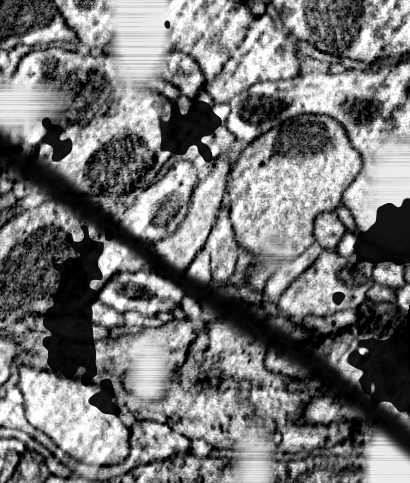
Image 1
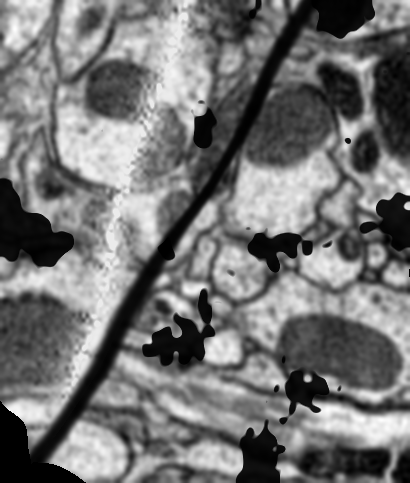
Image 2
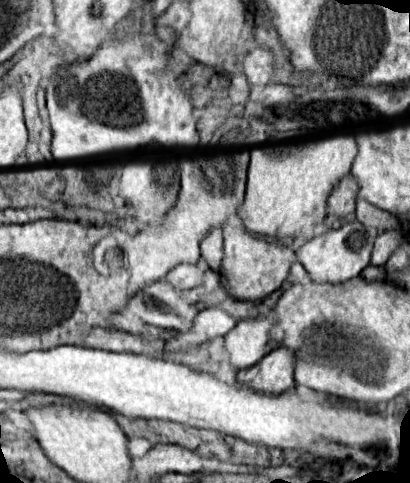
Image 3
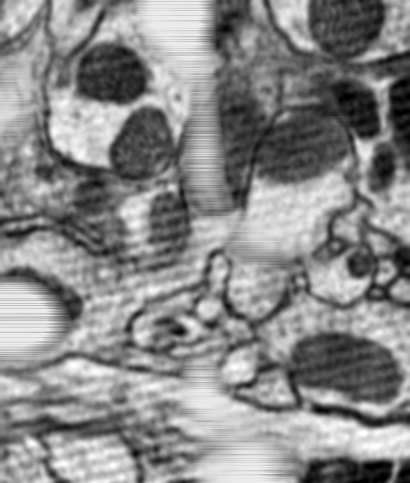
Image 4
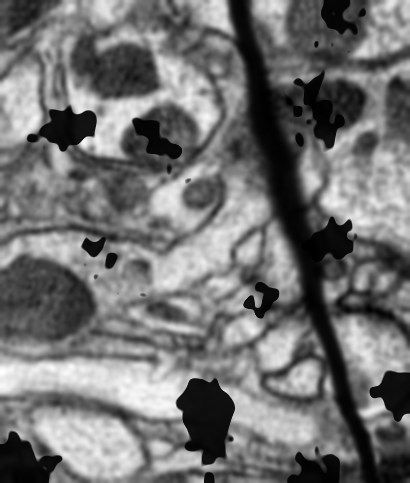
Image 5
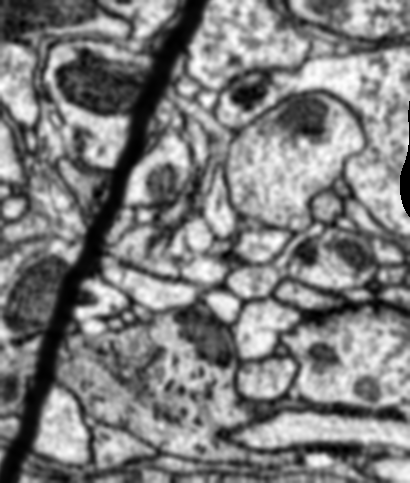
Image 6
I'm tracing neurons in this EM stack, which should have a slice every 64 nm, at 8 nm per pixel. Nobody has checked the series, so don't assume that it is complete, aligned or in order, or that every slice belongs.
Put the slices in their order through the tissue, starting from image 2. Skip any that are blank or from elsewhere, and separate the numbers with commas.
2, 4, 3, 5, 1, 6

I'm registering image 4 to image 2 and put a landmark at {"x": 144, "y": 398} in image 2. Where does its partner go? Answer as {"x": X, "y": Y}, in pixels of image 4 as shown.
{"x": 157, "y": 418}

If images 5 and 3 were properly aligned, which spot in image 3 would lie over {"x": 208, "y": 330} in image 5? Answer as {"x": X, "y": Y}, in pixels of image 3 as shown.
{"x": 182, "y": 320}

